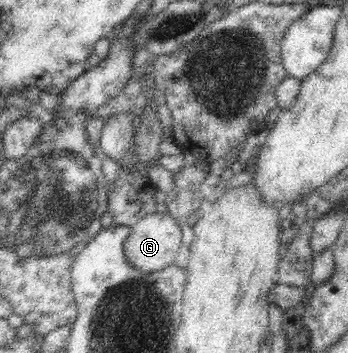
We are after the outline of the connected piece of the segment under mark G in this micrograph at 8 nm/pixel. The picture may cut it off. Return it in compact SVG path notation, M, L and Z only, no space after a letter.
M153 211L142 216L132 227L131 232L125 241L124 250L126 260L145 272L155 272L173 265L182 245L182 230L173 215L166 212Z

